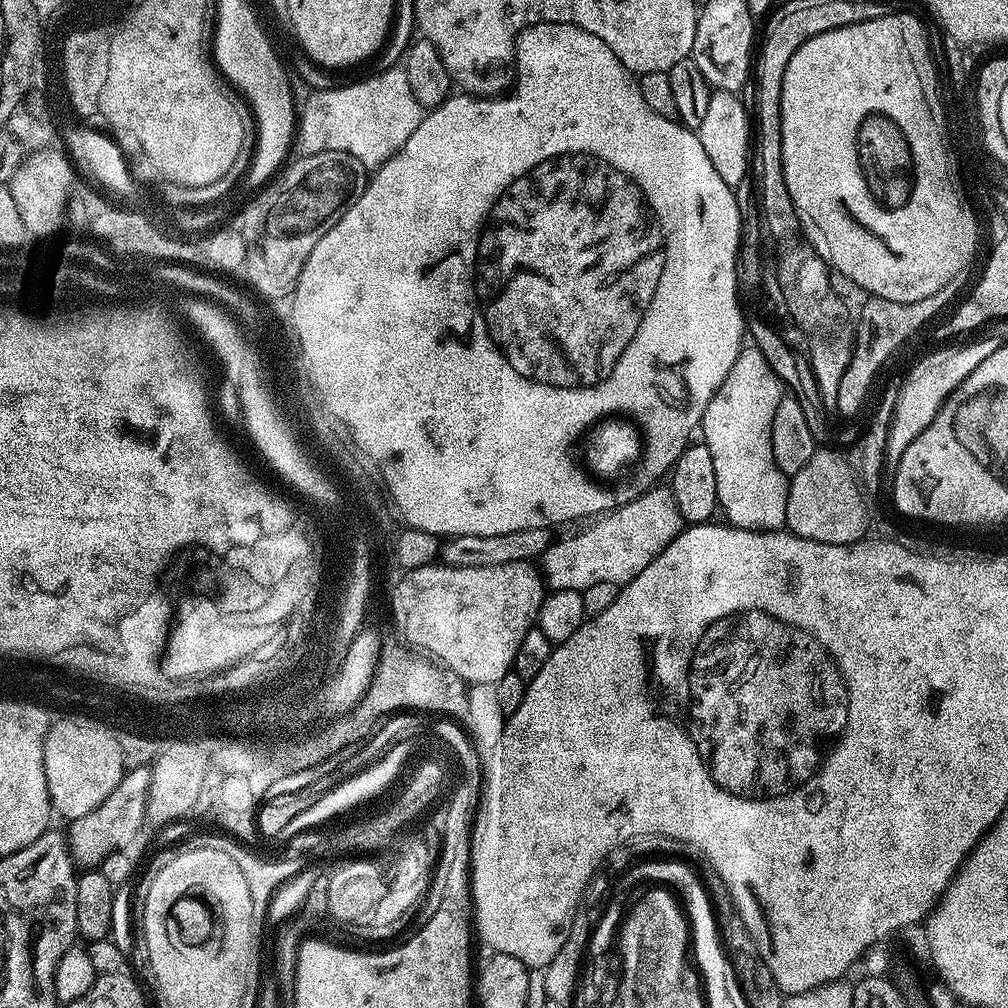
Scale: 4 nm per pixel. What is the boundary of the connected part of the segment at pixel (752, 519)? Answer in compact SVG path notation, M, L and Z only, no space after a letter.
M744 346L730 374L726 374L722 386L706 406L702 432L708 435L706 443L713 455L718 508L728 515L729 525L749 528L751 532L775 532L786 525L790 480L778 470L770 442L774 410L778 410L778 402L785 395L785 385L770 368L762 350Z

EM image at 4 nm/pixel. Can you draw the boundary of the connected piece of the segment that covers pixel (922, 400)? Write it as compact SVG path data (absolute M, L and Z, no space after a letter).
M988 336L985 340L976 340L973 344L964 344L961 348L948 348L952 346L940 346L935 350L929 351L925 355L924 363L916 368L916 372L908 370L912 379L908 380L908 387L905 388L904 396L900 397L899 416L897 417L895 431L892 432L892 443L886 444L889 450L889 462L883 466L883 475L888 478L895 477L896 467L910 442L930 426L932 419L938 414L938 410L944 405L948 395L973 372L994 350L998 350L1002 343L1001 337Z

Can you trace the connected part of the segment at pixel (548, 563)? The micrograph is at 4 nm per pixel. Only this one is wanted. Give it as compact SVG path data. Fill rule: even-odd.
M648 492L589 524L592 525L585 532L549 544L539 557L538 568L549 589L582 590L594 586L594 582L614 582L623 586L642 574L660 553L660 544L656 544L656 508L648 508Z

